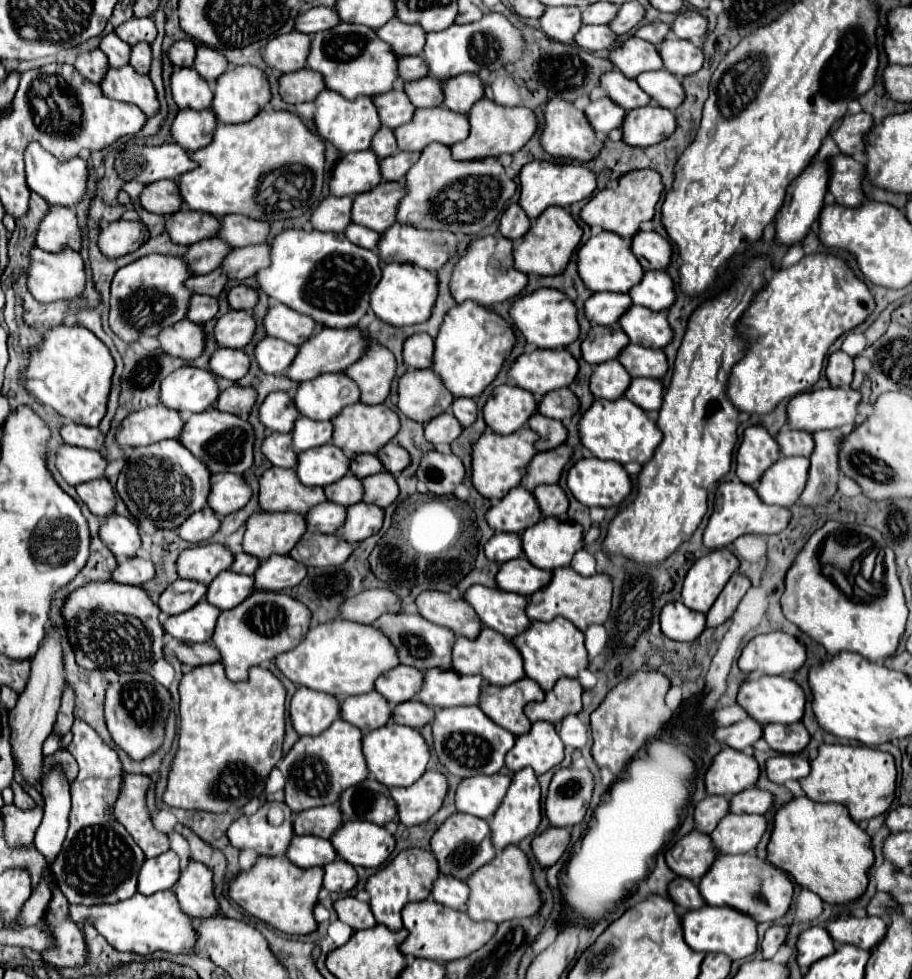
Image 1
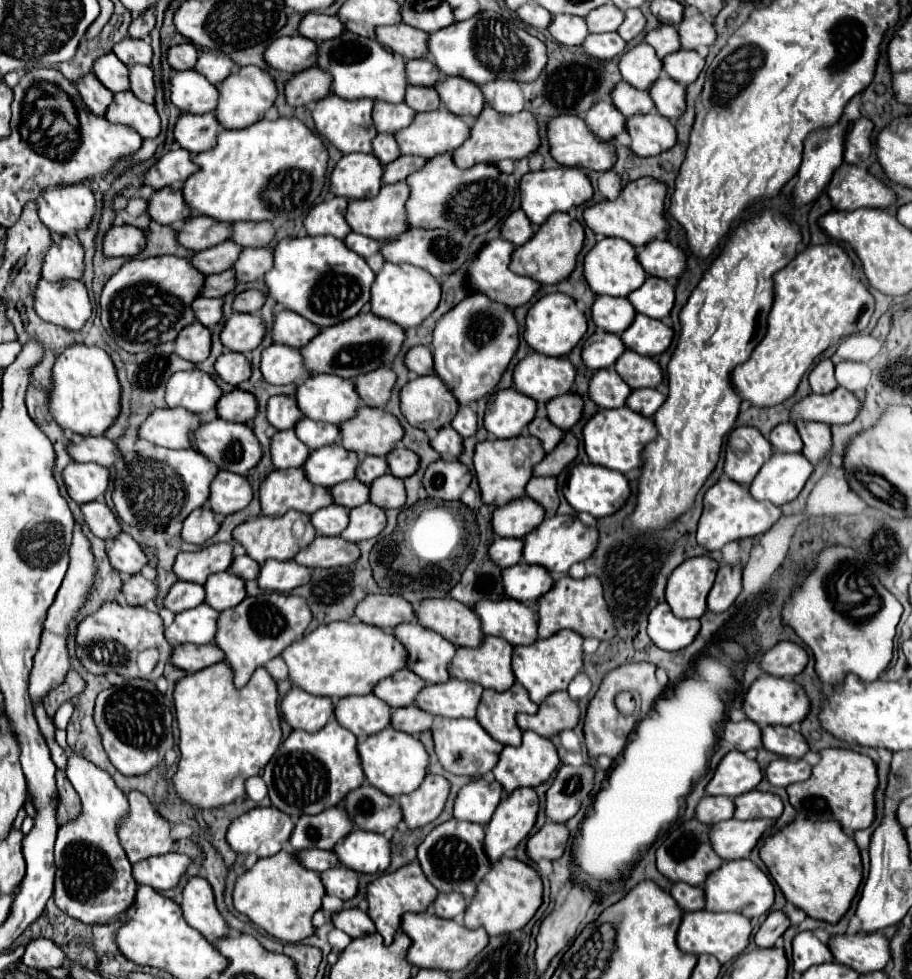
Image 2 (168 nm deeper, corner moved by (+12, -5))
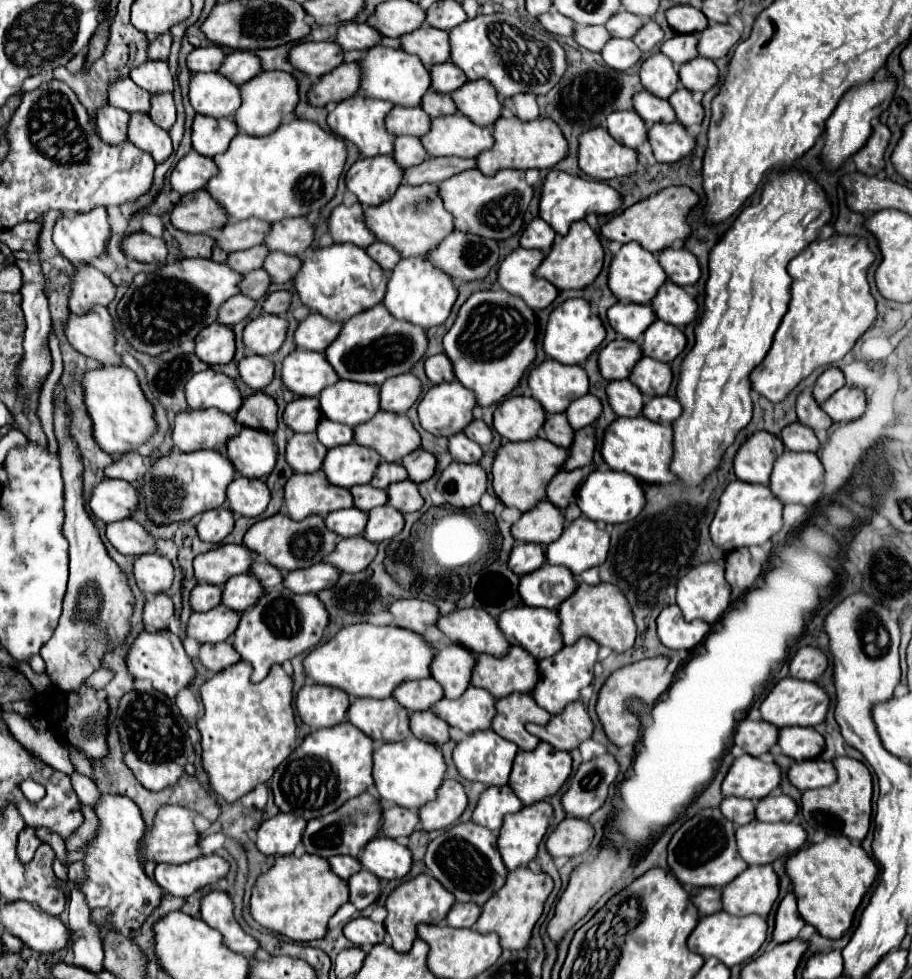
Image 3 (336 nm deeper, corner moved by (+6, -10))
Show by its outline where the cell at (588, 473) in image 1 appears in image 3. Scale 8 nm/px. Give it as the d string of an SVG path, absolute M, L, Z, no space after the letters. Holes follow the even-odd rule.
M594 470L588 474L588 478L580 484L578 490L578 508L582 514L594 522L604 524L618 524L634 520L640 510L644 508L644 490L640 482L634 476L628 476L626 472L612 472L612 470Z

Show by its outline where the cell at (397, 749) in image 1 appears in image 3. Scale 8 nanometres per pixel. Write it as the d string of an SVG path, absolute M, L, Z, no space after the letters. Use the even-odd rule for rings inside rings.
M408 736L404 742L388 742L374 748L374 784L380 796L404 808L420 808L436 798L446 764L438 746Z

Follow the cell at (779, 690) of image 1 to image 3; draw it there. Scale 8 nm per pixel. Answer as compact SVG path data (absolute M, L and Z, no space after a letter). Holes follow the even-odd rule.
M782 678L766 696L766 700L760 706L762 712L762 720L774 724L776 728L782 726L816 726L820 722L824 722L826 712L828 712L830 700L826 696L826 692L814 684L814 682L798 682L794 678Z

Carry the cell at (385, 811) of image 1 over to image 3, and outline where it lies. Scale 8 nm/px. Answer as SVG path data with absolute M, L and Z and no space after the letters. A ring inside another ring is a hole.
M388 806L382 810L382 828L380 832L388 838L410 836L418 826L418 810L402 808L402 806Z

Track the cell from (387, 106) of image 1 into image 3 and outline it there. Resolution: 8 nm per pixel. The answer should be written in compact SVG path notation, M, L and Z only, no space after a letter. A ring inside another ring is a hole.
M394 106L386 116L386 130L394 136L424 136L430 128L430 116L420 108L402 108Z

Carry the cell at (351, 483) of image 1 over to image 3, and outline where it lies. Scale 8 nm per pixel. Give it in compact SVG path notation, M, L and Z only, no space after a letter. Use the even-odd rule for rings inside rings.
M370 484L362 486L352 486L352 496L354 496L354 506L362 512L370 512L376 506L384 506L388 502L386 490L376 490Z

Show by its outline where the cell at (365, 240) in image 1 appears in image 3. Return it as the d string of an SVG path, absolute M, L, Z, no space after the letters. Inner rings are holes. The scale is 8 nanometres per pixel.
M372 242L372 244L366 248L366 252L368 252L368 256L372 256L372 260L376 260L384 270L392 270L392 268L400 262L400 254L398 254L392 246L388 246L388 244L384 244L384 242Z

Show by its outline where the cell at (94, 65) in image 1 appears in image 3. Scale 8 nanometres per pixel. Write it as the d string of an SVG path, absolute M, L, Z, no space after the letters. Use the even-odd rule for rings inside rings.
M104 104L96 112L96 130L98 136L108 144L118 144L126 140L126 126L128 126L128 112L114 108L112 104Z

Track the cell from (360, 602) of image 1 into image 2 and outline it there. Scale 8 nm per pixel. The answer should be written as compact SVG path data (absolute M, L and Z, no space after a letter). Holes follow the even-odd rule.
M368 595L356 607L356 619L380 629L394 629L400 623L416 619L412 603L400 595Z

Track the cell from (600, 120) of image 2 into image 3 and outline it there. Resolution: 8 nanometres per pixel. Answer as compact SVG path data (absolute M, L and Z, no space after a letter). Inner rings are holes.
M616 110L612 114L608 114L608 132L614 140L618 140L620 144L628 146L628 148L636 148L638 144L642 144L646 140L646 124L644 120L640 120L640 116L636 116L634 110Z

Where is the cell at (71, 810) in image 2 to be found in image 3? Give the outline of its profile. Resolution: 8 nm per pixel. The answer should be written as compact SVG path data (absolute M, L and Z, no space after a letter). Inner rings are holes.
M82 804L82 816L84 816L84 822L82 826L72 834L68 836L66 840L66 850L80 850L90 838L94 838L96 834L96 828L98 828L98 818L94 814L94 810L90 806L84 806Z

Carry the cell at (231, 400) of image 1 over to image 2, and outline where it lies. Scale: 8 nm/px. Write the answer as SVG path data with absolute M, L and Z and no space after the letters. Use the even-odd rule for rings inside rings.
M234 389L232 393L224 393L216 405L218 417L234 423L250 423L258 415L258 401L252 393Z

